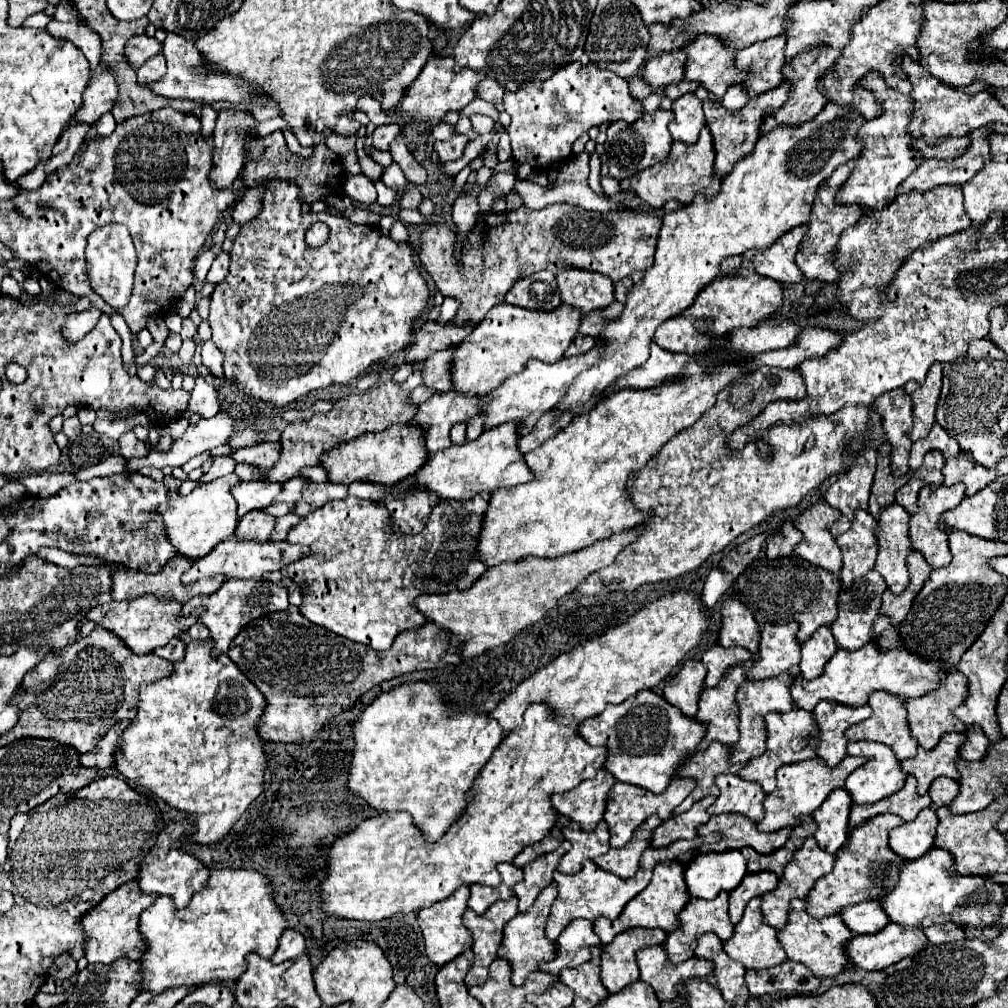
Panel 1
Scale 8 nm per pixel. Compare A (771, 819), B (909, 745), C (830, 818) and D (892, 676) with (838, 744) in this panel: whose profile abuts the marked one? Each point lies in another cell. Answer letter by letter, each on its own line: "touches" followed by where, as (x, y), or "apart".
A: touches (830, 765)
B: touches (859, 722)
C: apart
D: touches (838, 702)

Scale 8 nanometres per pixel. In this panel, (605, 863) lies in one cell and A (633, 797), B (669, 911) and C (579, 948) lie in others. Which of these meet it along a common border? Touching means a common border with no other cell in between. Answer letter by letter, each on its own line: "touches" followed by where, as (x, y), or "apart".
A: touches (637, 827)
B: apart
C: apart

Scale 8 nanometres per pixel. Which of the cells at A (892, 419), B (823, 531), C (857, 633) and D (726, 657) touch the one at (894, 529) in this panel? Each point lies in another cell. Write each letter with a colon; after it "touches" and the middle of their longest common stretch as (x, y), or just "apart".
A: apart
B: apart
C: touches (881, 577)
D: apart

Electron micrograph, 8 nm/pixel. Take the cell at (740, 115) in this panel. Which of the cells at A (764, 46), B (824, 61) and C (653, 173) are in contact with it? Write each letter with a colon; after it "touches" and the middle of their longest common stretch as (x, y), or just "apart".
A: touches (766, 91)
B: touches (777, 108)
C: touches (714, 152)

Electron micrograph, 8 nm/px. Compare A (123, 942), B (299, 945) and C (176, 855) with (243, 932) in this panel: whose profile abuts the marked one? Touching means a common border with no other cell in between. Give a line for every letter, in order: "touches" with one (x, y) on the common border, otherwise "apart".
A: touches (140, 931)
B: touches (278, 943)
C: touches (191, 896)

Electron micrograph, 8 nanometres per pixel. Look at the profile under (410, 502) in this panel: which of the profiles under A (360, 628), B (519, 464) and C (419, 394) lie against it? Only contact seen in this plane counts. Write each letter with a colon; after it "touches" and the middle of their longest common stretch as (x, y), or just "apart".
A: touches (404, 531)
B: touches (427, 490)
C: apart

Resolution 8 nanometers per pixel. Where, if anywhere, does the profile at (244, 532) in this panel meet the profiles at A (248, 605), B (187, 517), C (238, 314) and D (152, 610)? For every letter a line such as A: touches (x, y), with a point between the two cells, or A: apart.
A: apart
B: touches (236, 527)
C: apart
D: apart

